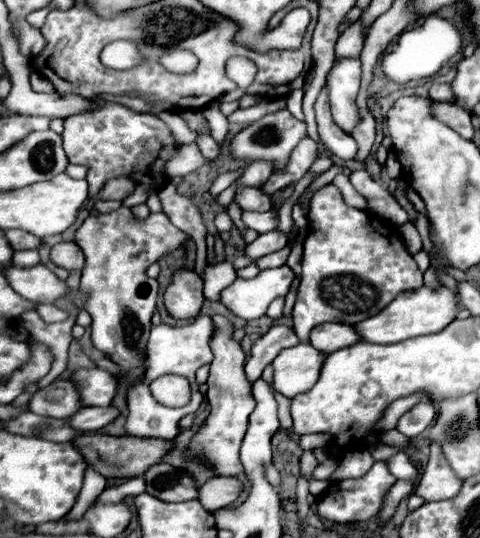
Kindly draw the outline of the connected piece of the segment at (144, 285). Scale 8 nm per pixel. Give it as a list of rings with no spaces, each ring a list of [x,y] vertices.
[[[118,209],[112,213],[98,213],[98,215],[88,215],[84,223],[76,229],[74,241],[86,255],[86,265],[80,275],[80,291],[86,293],[84,309],[92,315],[92,343],[96,349],[106,353],[114,363],[122,367],[122,377],[126,377],[128,385],[140,381],[140,375],[144,373],[144,347],[150,335],[150,319],[156,309],[156,299],[158,299],[158,281],[150,279],[146,275],[146,269],[156,263],[162,255],[172,253],[174,249],[182,247],[190,237],[176,229],[168,215],[164,211],[160,213],[150,213],[146,219],[136,219],[132,215],[132,209]]]

